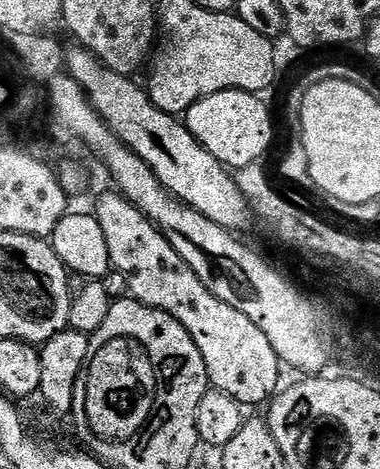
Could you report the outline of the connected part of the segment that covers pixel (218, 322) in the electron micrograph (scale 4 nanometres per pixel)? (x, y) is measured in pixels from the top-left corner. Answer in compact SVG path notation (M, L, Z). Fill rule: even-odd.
M111 192L104 193L97 199L94 216L98 219L98 227L102 227L102 235L106 235L106 247L110 251L112 269L124 276L124 281L132 292L129 294L143 305L166 311L174 319L178 319L182 327L186 327L190 339L194 339L198 351L202 351L211 388L230 395L230 399L234 399L242 407L260 404L263 406L271 402L281 388L282 362L274 347L270 347L270 339L266 339L266 335L262 335L262 331L258 331L258 327L254 327L254 323L250 323L250 319L246 319L242 311L234 311L230 303L222 303L222 299L218 299L207 289L202 279L198 279L198 275L190 271L186 259L182 259L182 255L178 255L174 247L170 247L164 234L149 221L146 214L138 211L138 207L131 205L120 192Z

